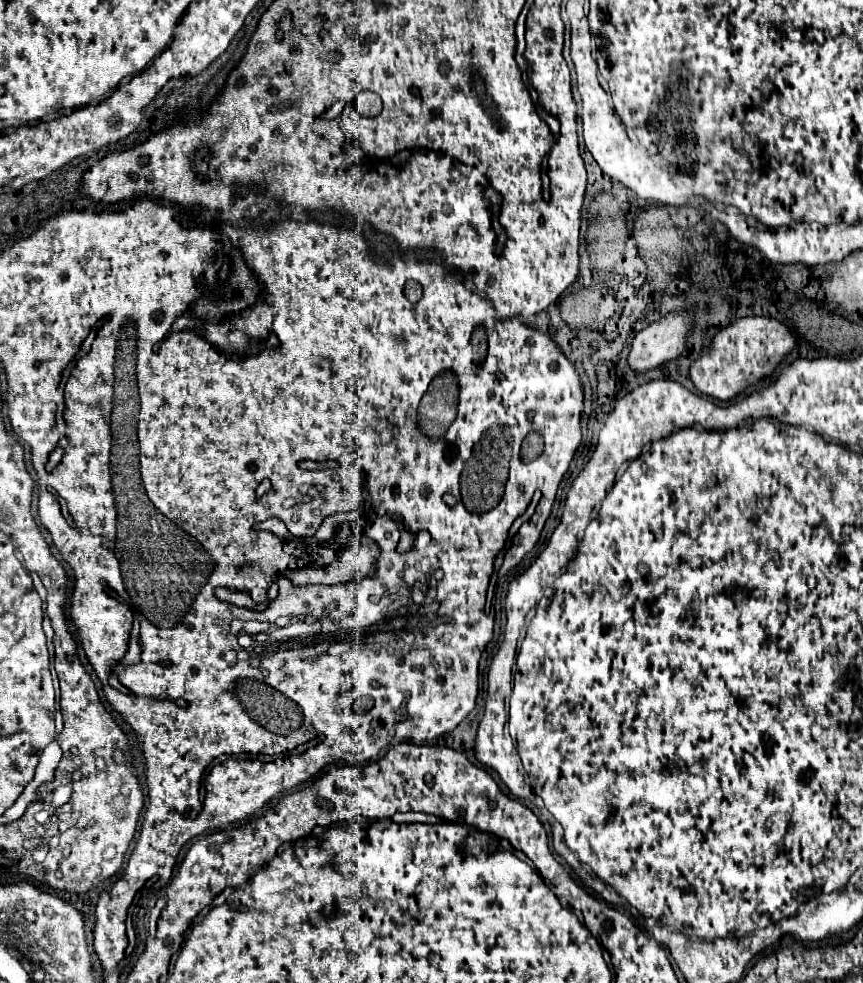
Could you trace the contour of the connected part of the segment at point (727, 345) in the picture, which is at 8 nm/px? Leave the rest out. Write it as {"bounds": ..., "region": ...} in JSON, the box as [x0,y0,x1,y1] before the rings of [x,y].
{"bounds":[690,317,798,401],"region":[[[744,317],[716,335],[714,347],[692,363],[690,377],[700,393],[730,401],[748,387],[760,383],[764,377],[770,377],[782,359],[796,347],[798,341],[784,323],[770,317]]]}

